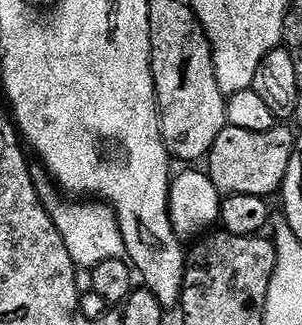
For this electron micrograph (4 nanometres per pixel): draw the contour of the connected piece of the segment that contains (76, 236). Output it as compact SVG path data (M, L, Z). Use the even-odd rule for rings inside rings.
M42 168L32 169L31 179L35 181L39 199L46 206L61 240L65 240L65 248L69 248L69 256L75 261L76 267L92 270L97 264L105 264L105 260L127 258L125 236L121 236L121 228L115 211L106 202L102 200L68 200L61 196L51 175Z

